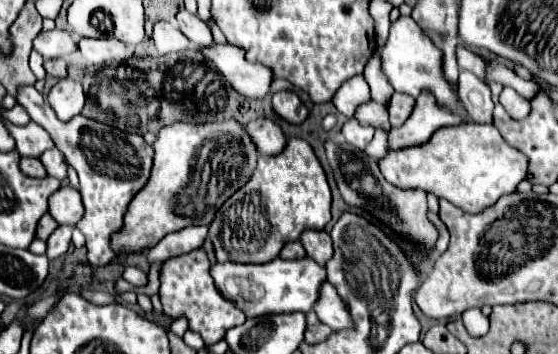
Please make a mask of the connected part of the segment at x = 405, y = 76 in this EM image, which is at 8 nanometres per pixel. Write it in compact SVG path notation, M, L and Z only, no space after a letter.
M400 16L396 22L392 22L388 40L378 50L378 54L382 62L382 74L388 78L388 82L392 84L396 92L416 98L422 90L430 90L440 104L446 104L466 116L466 112L458 108L458 96L442 78L442 52L434 48L434 44L428 40L428 36L424 36L424 32L418 28L418 24L410 16Z

